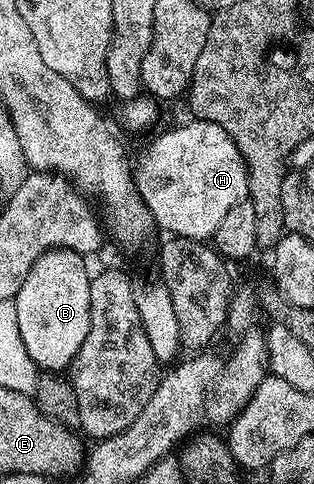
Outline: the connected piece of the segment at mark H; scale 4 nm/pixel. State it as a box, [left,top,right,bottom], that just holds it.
[134,118,248,240]

